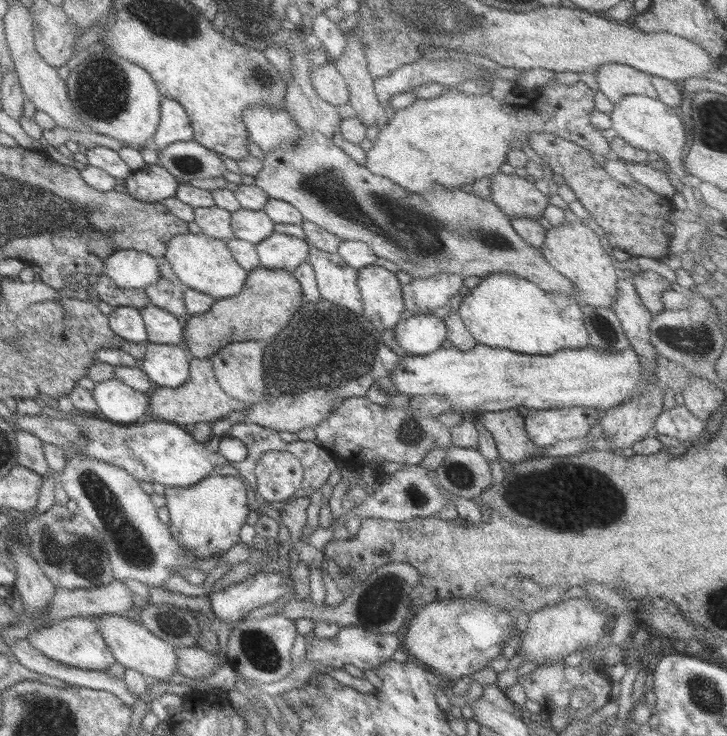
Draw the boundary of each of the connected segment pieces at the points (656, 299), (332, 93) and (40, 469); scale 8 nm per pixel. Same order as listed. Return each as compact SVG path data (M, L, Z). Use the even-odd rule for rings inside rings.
M641 272L634 274L632 282L636 287L636 292L644 303L644 306L656 315L665 310L664 303L661 301L663 292L671 289L671 282L654 272Z
M333 63L312 67L309 77L314 90L322 100L335 107L348 104L349 90L346 81Z
M18 431L16 435L18 465L37 472L43 478L48 476L48 467L44 457L44 443L30 432Z

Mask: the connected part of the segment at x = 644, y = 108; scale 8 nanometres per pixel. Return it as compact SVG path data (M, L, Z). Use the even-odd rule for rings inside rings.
M626 95L613 104L613 110L609 113L611 129L616 131L618 137L633 148L641 149L648 153L656 153L670 164L672 171L682 181L682 185L693 184L694 181L685 172L683 148L686 142L686 130L680 106L669 107L655 97L644 95Z

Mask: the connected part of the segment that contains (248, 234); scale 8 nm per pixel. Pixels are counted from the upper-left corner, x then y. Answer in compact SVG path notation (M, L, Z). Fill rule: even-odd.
M240 208L231 213L231 227L238 240L256 245L274 233L275 222L263 210Z

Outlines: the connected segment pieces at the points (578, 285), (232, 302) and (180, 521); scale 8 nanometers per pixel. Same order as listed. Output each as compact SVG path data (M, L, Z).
M580 220L552 227L545 233L543 245L540 247L541 253L551 268L575 286L576 302L580 306L611 308L621 274L618 264L600 245L600 236Z
M255 267L236 296L219 298L208 312L191 316L185 322L183 348L193 357L206 359L231 342L268 342L287 326L302 305L302 287L291 272Z
M212 474L188 488L165 487L163 496L170 515L169 531L172 538L190 554L211 558L226 553L238 544L240 528L250 514L246 486L234 476Z

